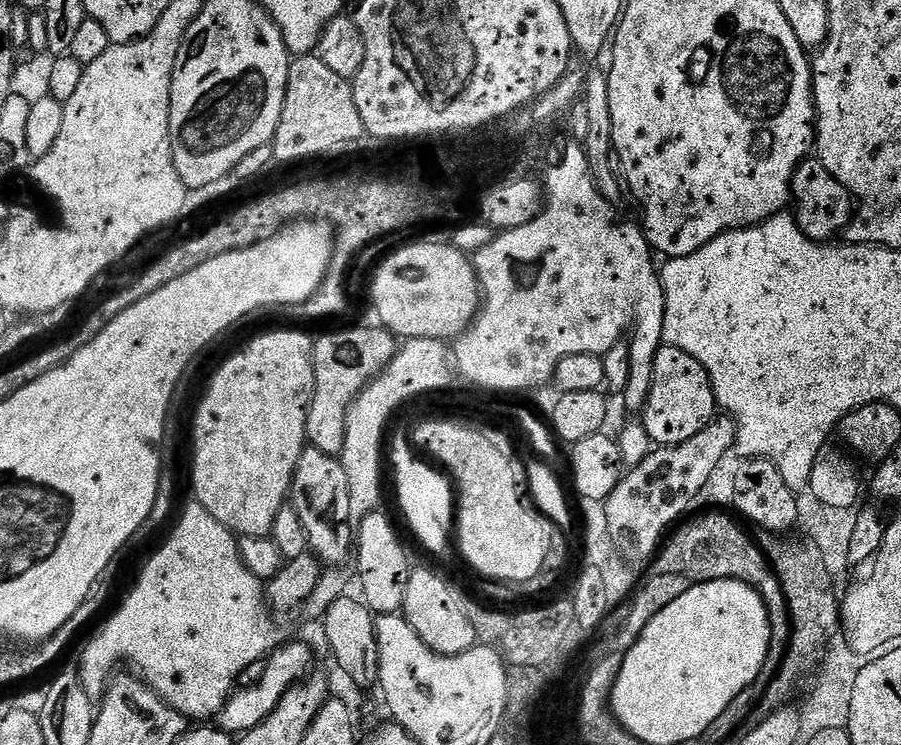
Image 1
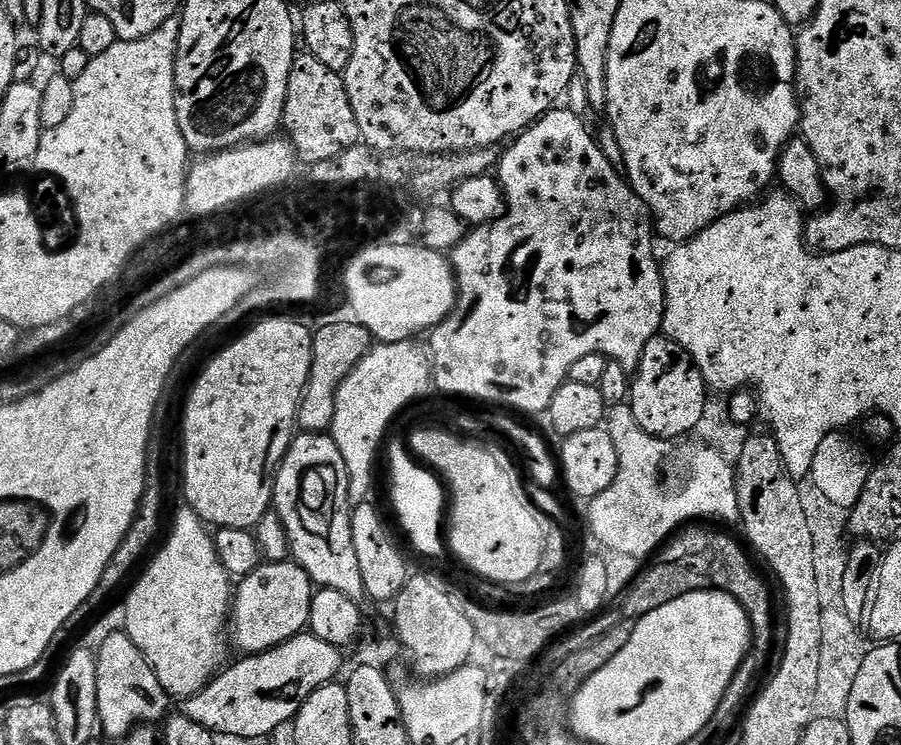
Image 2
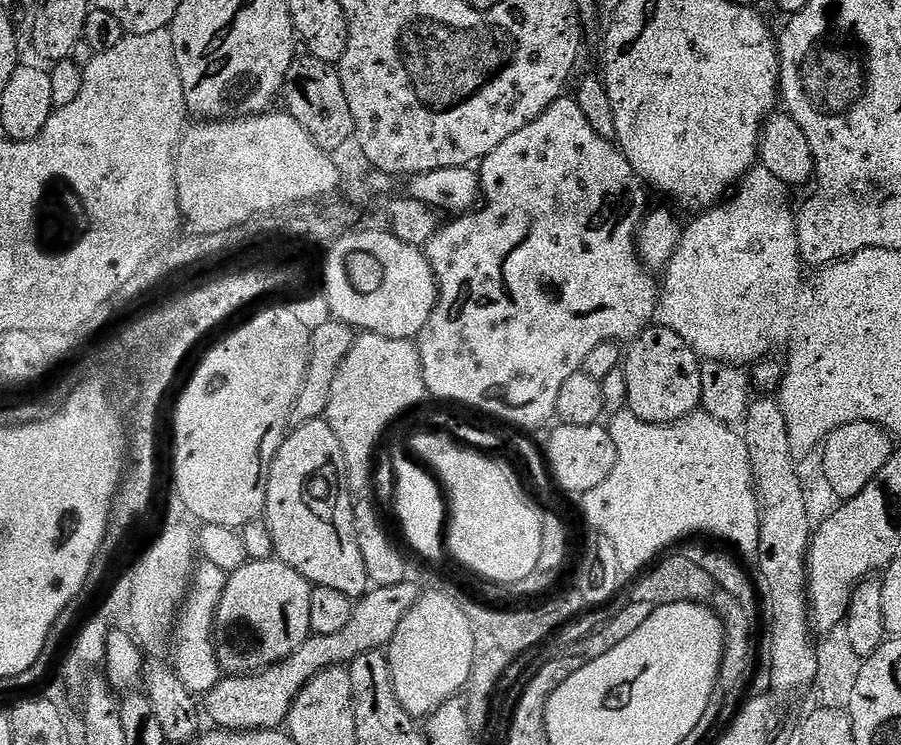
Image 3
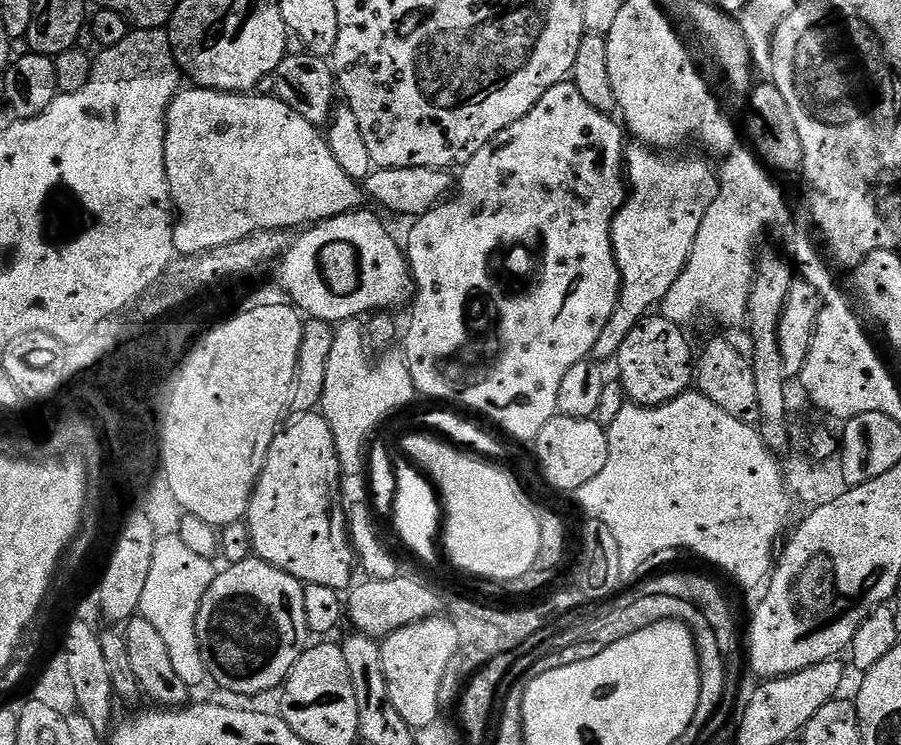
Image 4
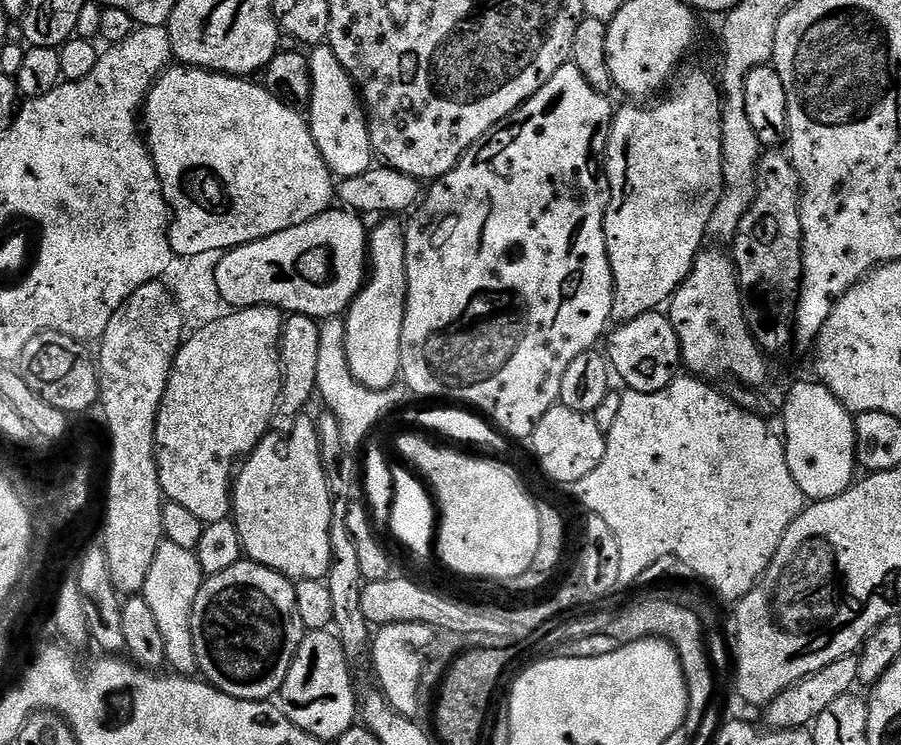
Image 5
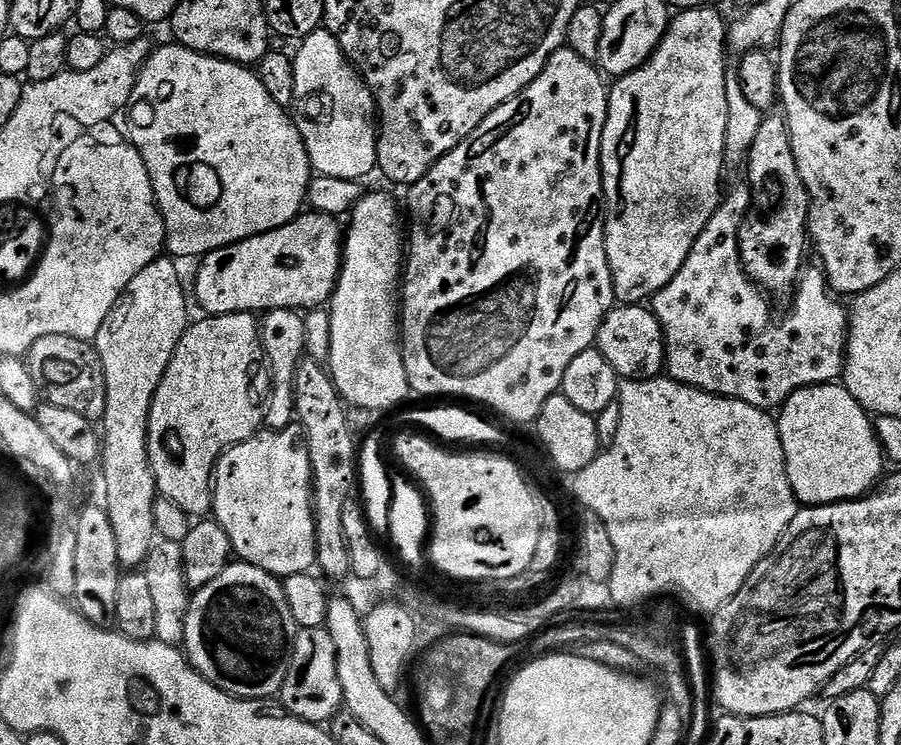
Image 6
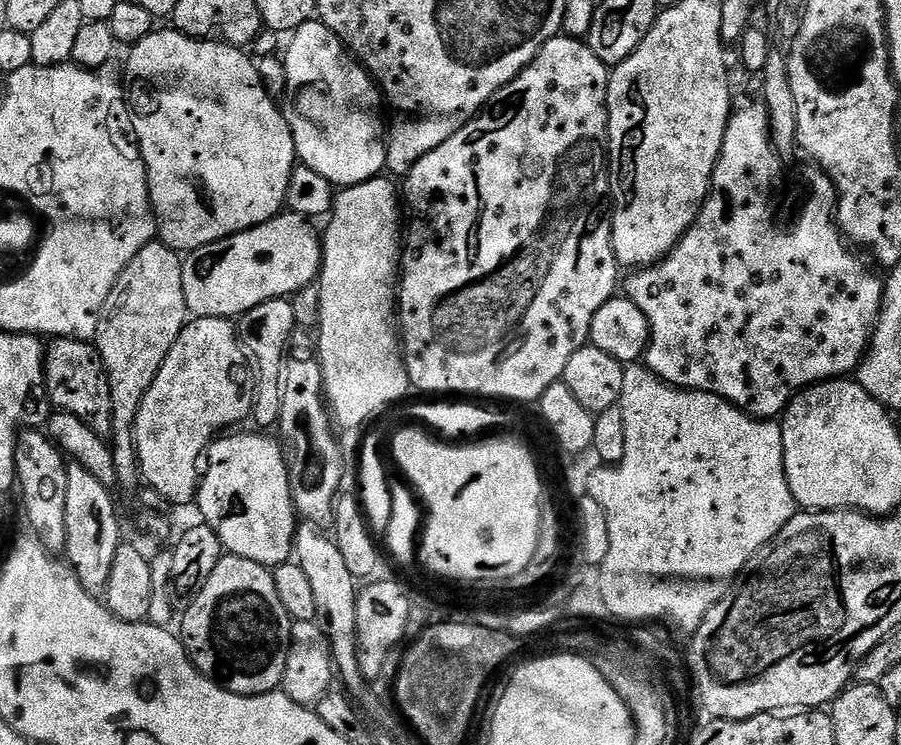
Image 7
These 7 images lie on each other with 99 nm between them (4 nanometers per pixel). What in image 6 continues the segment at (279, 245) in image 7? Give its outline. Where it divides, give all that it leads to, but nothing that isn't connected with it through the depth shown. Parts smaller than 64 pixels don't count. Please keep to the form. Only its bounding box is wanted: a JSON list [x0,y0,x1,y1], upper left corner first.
[196,210,344,316]

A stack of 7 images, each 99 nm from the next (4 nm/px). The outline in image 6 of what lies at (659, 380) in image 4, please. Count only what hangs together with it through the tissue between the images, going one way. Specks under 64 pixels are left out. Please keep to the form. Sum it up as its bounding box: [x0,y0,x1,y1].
[595,304,665,380]

